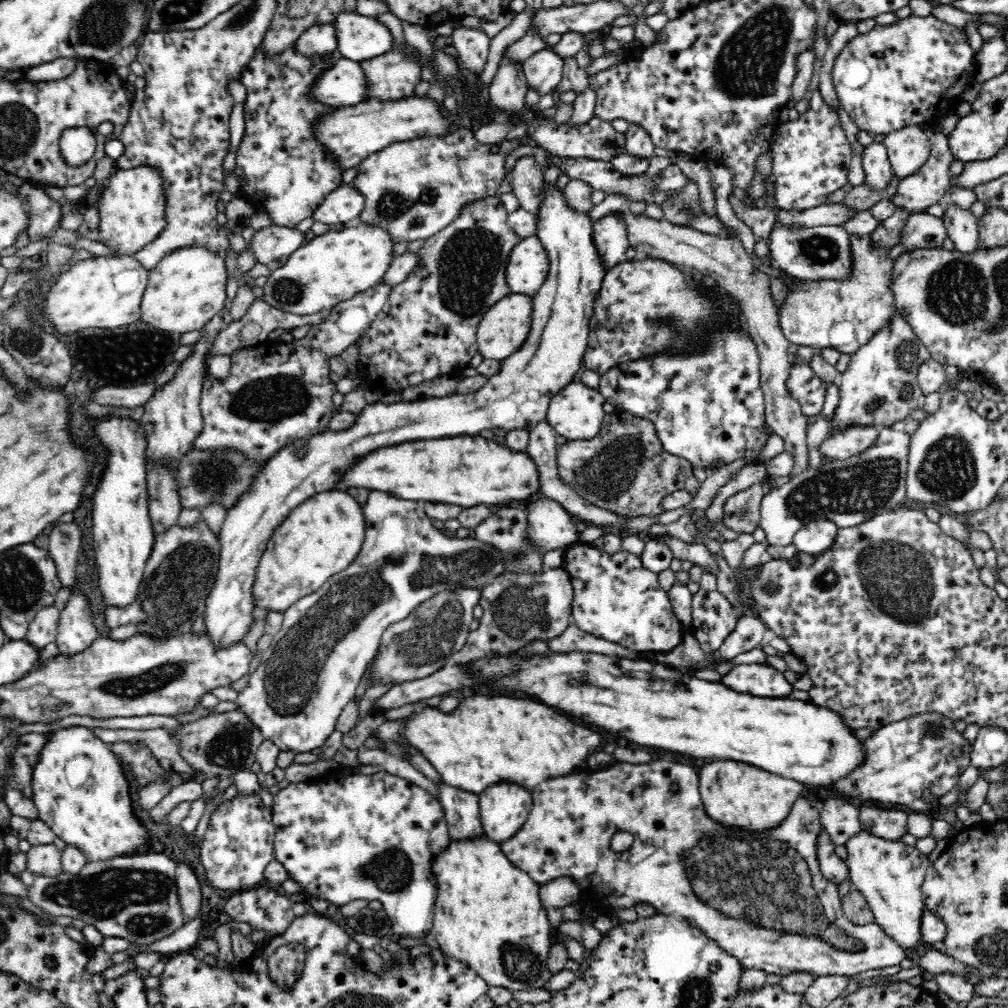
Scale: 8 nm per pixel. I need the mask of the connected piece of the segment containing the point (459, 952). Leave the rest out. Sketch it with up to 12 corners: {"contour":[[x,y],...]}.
{"contour":[[486,835],[433,859],[431,933],[488,986],[548,988],[541,886]]}

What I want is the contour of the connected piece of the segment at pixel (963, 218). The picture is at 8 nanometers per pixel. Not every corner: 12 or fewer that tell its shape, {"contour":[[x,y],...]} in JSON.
{"contour":[[956,203],[943,214],[947,236],[960,252],[980,248],[978,219]]}

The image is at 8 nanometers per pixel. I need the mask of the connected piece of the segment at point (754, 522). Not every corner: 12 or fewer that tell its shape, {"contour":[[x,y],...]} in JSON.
{"contour":[[771,476],[727,498],[722,524],[752,534]]}

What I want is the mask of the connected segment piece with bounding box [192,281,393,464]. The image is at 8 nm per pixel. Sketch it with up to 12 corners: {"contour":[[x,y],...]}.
{"contour":[[382,281],[301,340],[266,339],[203,378],[200,450],[265,464],[328,431],[328,358],[382,312]]}

